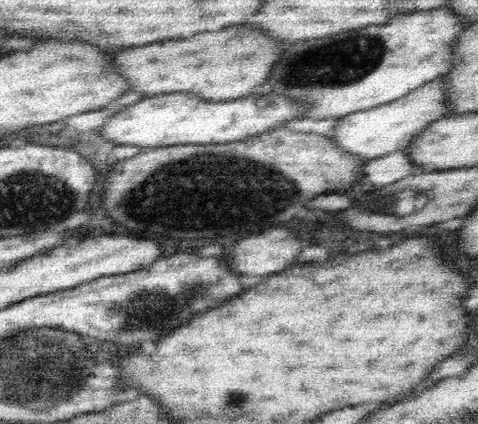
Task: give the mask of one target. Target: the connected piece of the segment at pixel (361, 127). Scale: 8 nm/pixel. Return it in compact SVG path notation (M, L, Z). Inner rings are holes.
M438 78L394 102L376 108L354 112L339 119L335 133L328 138L346 152L354 153L364 160L377 159L396 151L406 151L414 136L424 132L436 120L448 117L444 80Z

